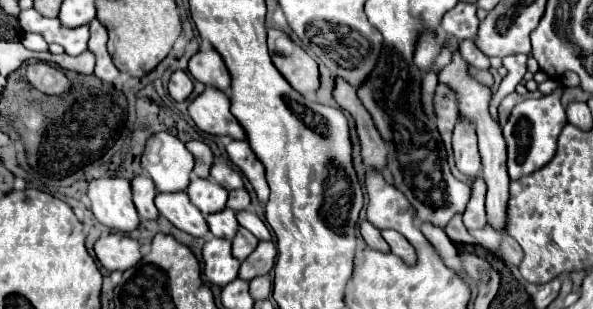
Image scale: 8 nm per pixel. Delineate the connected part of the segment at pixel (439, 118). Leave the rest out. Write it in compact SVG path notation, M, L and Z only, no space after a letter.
M438 83L436 95L434 95L434 107L436 107L436 125L438 125L438 131L442 135L450 171L457 179L465 181L467 176L456 168L452 150L452 129L458 121L457 98L446 83Z

